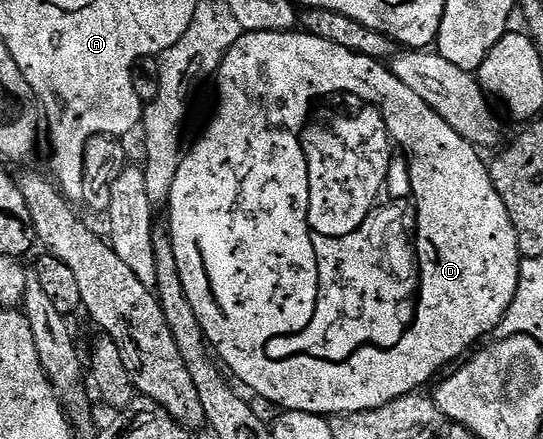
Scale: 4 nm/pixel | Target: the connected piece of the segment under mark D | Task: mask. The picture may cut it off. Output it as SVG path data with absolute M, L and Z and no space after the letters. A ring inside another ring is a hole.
M301 29L248 31L241 35L236 45L232 45L232 49L228 49L228 53L222 58L216 72L217 79L218 108L214 111L214 120L207 125L206 132L195 141L194 148L191 151L189 148L183 154L180 169L176 169L176 181L172 181L172 193L168 204L168 226L172 247L175 249L172 261L175 266L178 265L177 282L184 285L184 293L188 301L192 301L192 309L204 329L207 344L235 380L238 378L244 386L251 387L254 395L264 397L269 403L288 411L303 411L327 417L351 415L357 411L380 409L380 405L388 405L388 401L415 394L419 389L425 388L422 386L445 363L458 358L461 360L477 339L489 336L497 329L504 313L508 313L512 305L512 297L516 297L518 284L520 256L516 229L512 229L512 217L508 217L508 209L504 209L504 201L500 201L500 193L496 193L492 185L487 160L482 160L478 156L481 155L479 148L460 137L460 133L456 133L456 129L452 129L452 125L448 125L444 117L440 117L427 103L420 101L420 97L416 97L416 93L412 93L412 89L408 89L408 85L404 85L400 77L390 72L385 62L344 49L344 45L332 45L332 41L324 41L324 37L310 35ZM334 94L355 95L356 98L363 99L363 104L379 108L391 140L397 146L398 143L402 146L401 154L410 164L411 196L414 211L418 214L418 262L416 251L410 243L391 241L386 247L370 243L370 235L378 235L378 231L387 231L391 237L398 235L397 222L382 223L382 219L378 219L378 227L360 225L355 232L348 233L347 236L334 237L334 243L338 243L338 247L358 247L358 259L362 259L362 263L366 259L366 263L370 263L368 267L362 267L360 261L346 261L346 265L334 265L340 259L340 255L336 257L338 247L322 247L322 236L318 228L314 227L313 219L309 217L310 192L302 185L308 177L308 163L302 163L304 149L298 151L298 146L302 143L294 140L294 131L302 123L302 115L309 115L306 112L306 99L316 97L321 100L325 95ZM374 279L382 283L382 299L386 299L386 323L378 323L378 327L374 327Z

